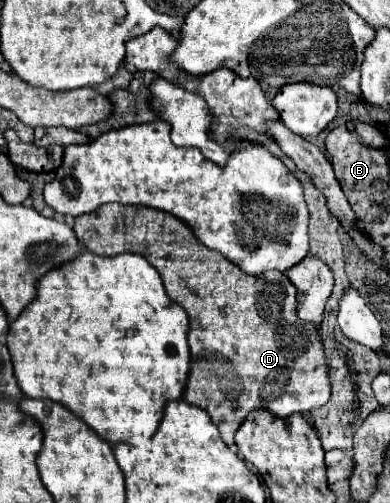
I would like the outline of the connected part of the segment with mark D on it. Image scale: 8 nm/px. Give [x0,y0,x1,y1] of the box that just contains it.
[73,204,329,446]

